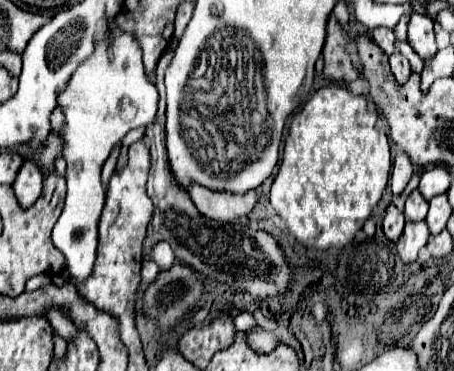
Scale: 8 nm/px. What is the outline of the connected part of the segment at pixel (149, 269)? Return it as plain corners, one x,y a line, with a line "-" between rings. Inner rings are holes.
145,262
145,266
143,266
143,270
141,270
143,274
143,284
149,284
149,282
153,282
157,276
159,276
159,272
161,272
161,266
159,264
155,264
155,262

